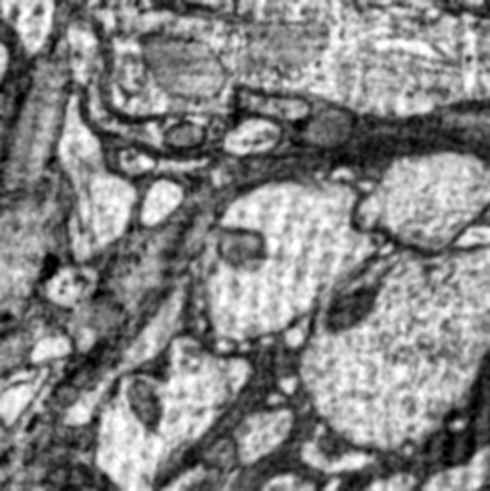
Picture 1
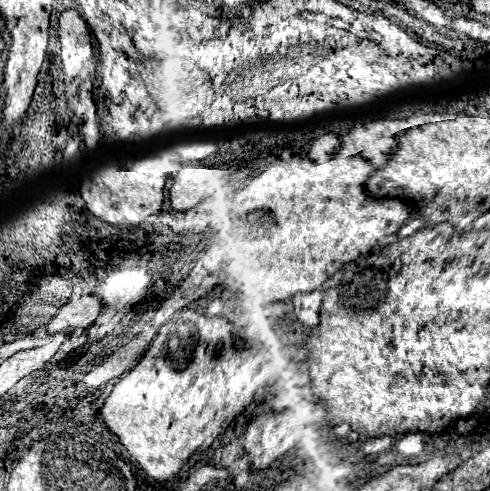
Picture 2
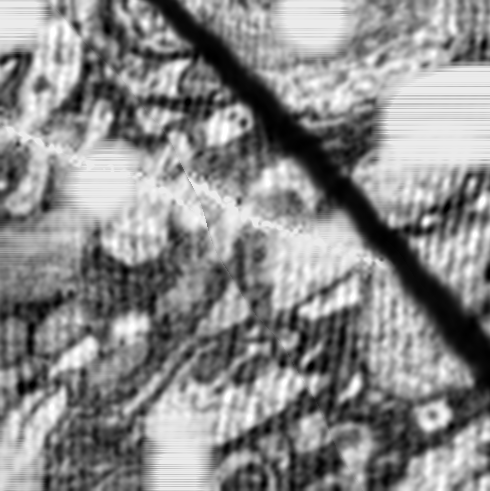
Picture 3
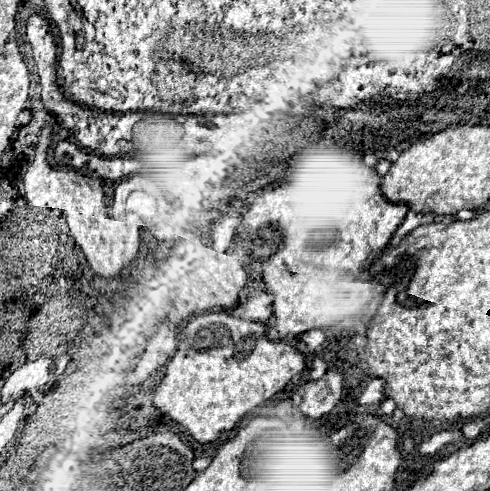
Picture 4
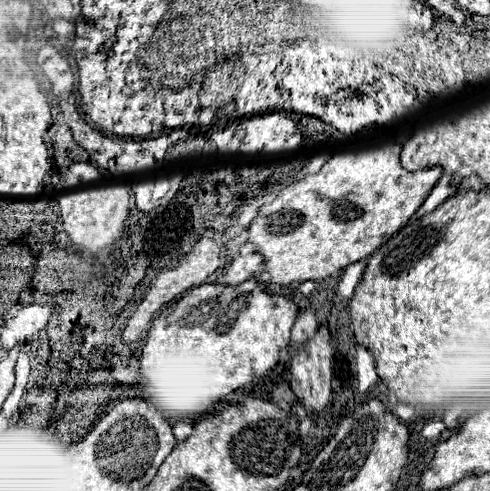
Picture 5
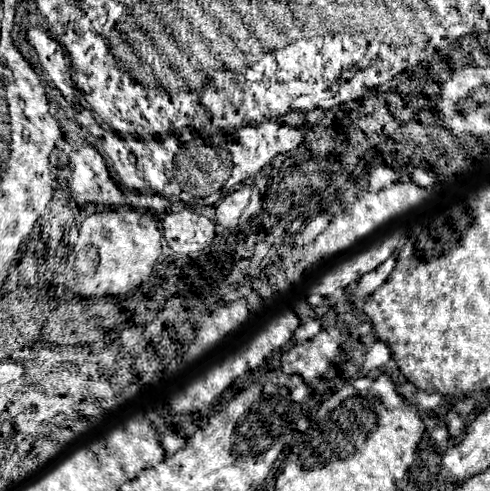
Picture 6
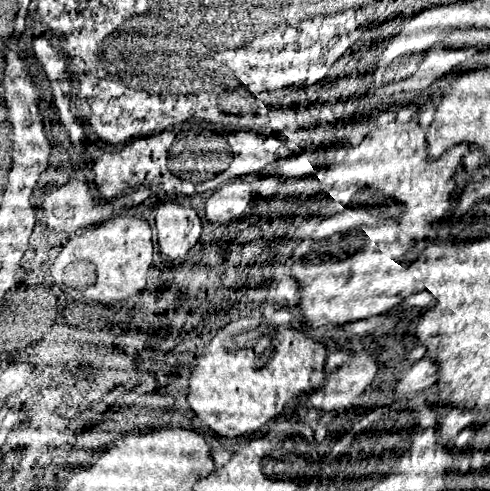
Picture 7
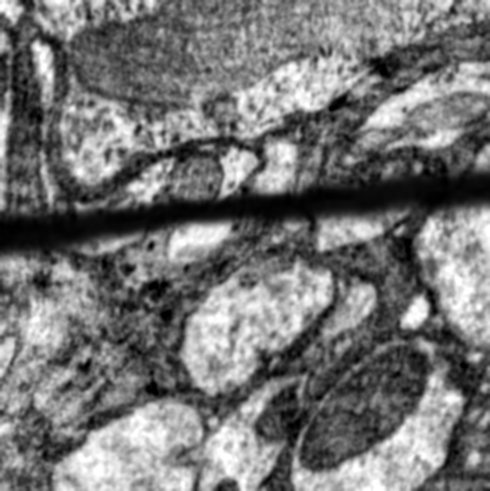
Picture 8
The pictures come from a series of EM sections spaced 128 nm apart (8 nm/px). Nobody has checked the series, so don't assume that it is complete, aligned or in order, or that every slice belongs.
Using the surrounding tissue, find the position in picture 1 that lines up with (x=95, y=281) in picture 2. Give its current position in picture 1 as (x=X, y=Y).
(x=58, y=327)

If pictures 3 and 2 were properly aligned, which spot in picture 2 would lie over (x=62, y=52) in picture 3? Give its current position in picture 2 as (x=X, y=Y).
(x=29, y=91)

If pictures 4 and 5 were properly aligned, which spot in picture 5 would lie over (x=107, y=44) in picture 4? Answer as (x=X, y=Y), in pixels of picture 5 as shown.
(x=137, y=52)

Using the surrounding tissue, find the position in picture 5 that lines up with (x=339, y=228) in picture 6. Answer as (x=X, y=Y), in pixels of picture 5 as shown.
(x=312, y=183)

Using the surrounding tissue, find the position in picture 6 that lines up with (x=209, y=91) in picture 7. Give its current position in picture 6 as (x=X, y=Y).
(x=198, y=91)

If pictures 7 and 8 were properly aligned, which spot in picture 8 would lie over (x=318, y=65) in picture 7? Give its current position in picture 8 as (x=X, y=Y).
(x=326, y=96)

